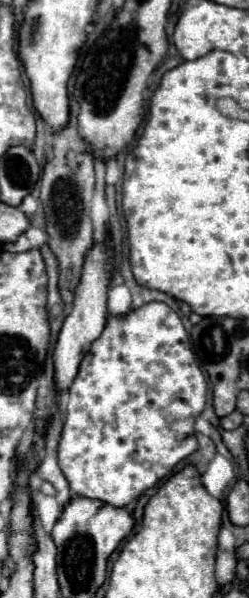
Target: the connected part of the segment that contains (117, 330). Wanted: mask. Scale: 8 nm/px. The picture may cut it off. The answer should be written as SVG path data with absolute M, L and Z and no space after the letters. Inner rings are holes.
M149 303L143 305L139 309L133 309L129 315L125 317L109 317L107 325L103 329L103 335L91 345L89 353L85 355L85 359L79 365L79 373L73 381L73 385L69 387L69 405L67 405L67 421L63 425L63 433L61 433L61 441L59 441L59 465L69 481L71 493L73 495L83 495L83 497L91 497L91 499L101 499L103 503L115 505L115 507L123 507L133 503L145 489L153 487L159 479L163 479L165 475L171 473L171 469L185 459L187 455L191 455L197 449L197 439L195 439L195 419L197 415L203 411L205 407L205 395L207 395L207 383L205 377L197 365L197 359L191 351L191 343L189 343L189 335L179 319L179 315L165 303Z

